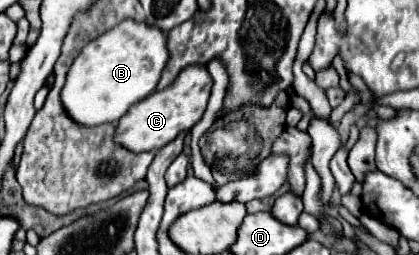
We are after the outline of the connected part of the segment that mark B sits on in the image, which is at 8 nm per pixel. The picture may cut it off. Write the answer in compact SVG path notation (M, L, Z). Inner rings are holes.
M120 22L112 30L100 34L78 54L68 70L62 102L70 118L84 126L118 122L126 110L150 96L160 82L164 66L168 66L168 42L162 30L146 22Z

